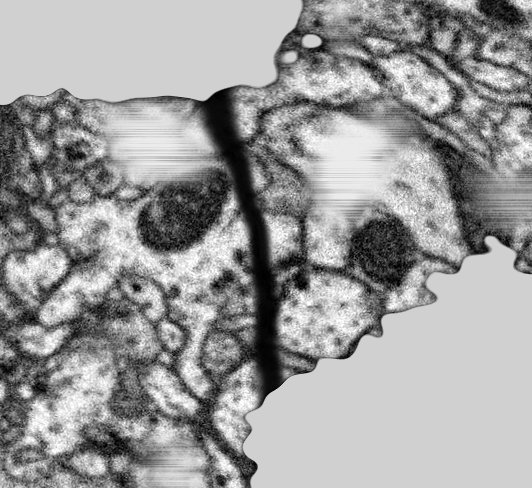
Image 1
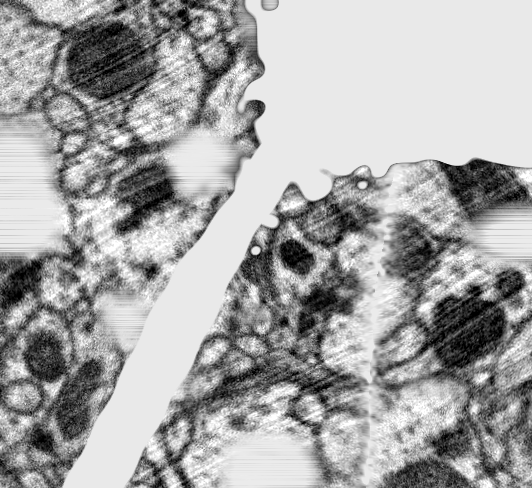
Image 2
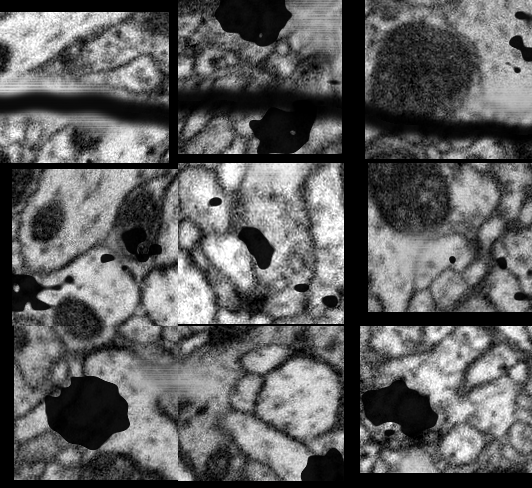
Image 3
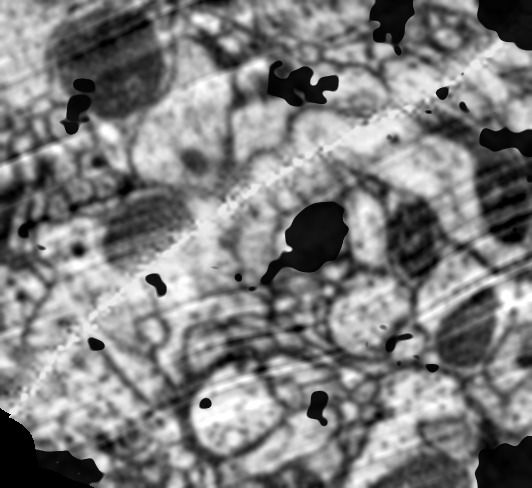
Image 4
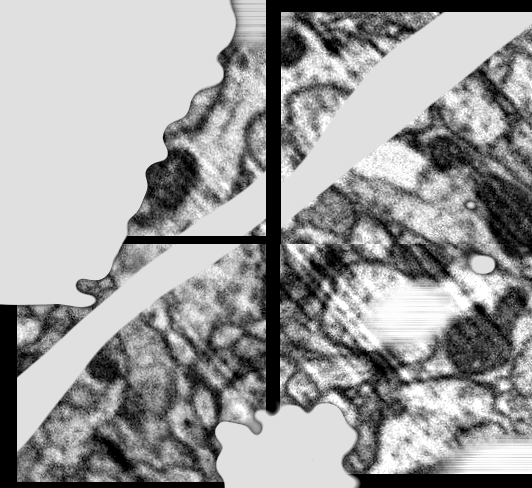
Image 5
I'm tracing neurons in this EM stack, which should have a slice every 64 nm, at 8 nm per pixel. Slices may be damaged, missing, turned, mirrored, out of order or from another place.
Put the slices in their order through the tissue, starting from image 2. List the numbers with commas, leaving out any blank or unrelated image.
2, 5, 1, 4, 3

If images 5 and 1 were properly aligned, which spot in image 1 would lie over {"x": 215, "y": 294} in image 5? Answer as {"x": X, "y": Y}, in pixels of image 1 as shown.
{"x": 213, "y": 283}

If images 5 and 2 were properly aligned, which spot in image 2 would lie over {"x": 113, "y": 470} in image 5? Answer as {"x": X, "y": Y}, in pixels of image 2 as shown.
{"x": 45, "y": 464}

